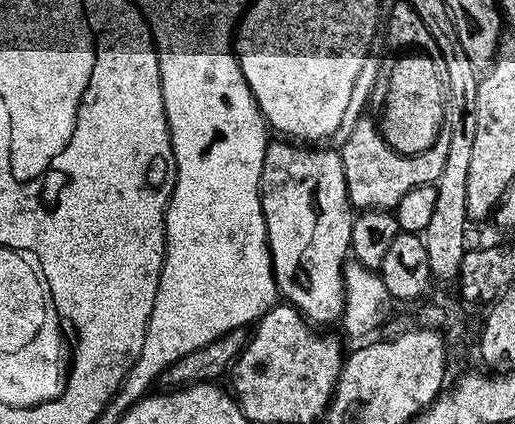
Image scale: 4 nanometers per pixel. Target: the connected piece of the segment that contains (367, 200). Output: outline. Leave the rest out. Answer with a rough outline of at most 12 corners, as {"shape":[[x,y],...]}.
{"shape":[[375,120],[354,122],[365,173],[346,167],[349,203],[393,210],[427,183],[405,156],[375,138]]}

